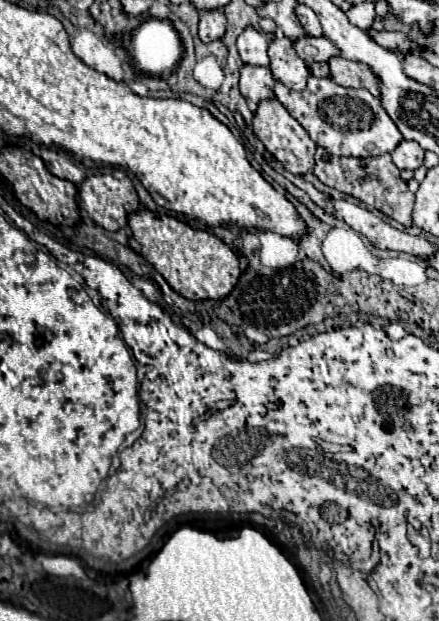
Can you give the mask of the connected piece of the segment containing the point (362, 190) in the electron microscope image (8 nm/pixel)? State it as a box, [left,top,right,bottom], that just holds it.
[313,146,415,228]

